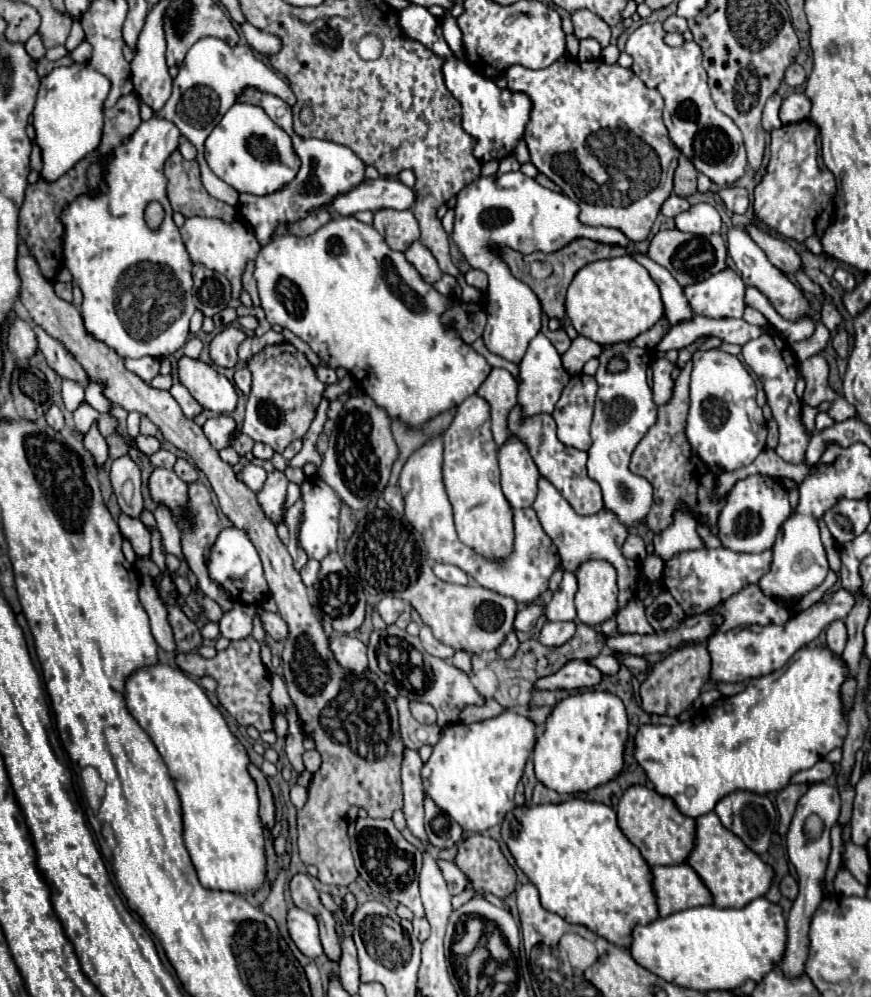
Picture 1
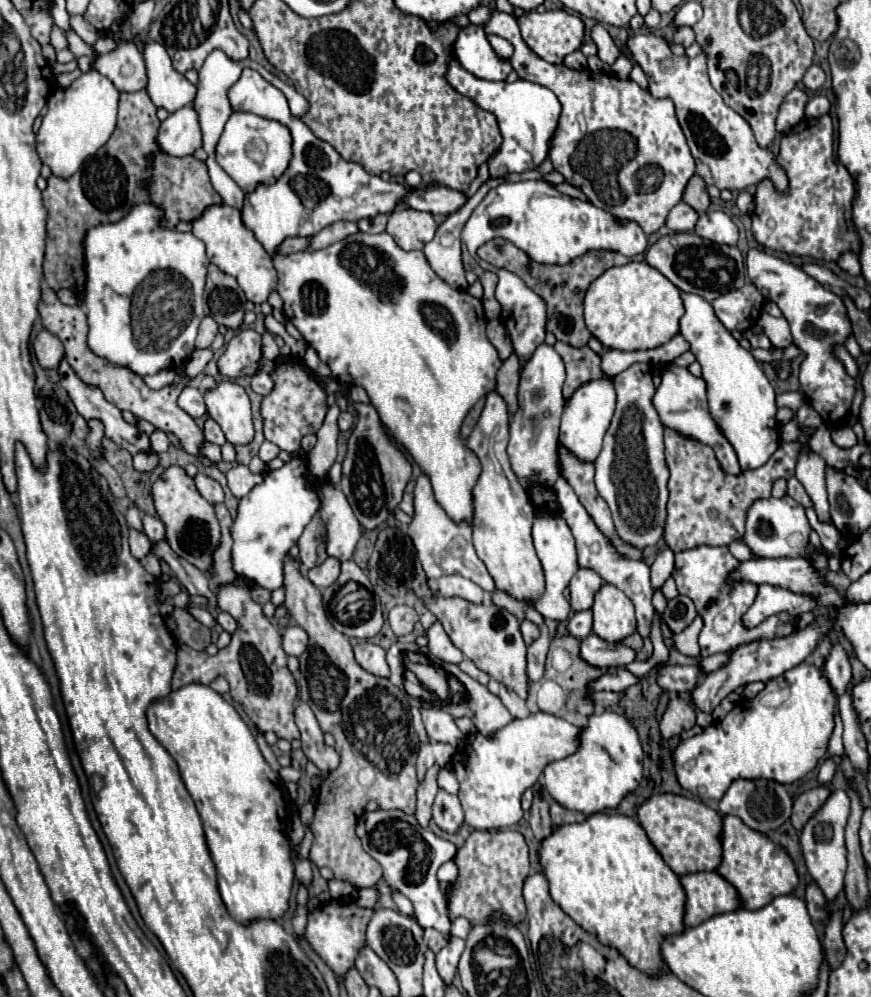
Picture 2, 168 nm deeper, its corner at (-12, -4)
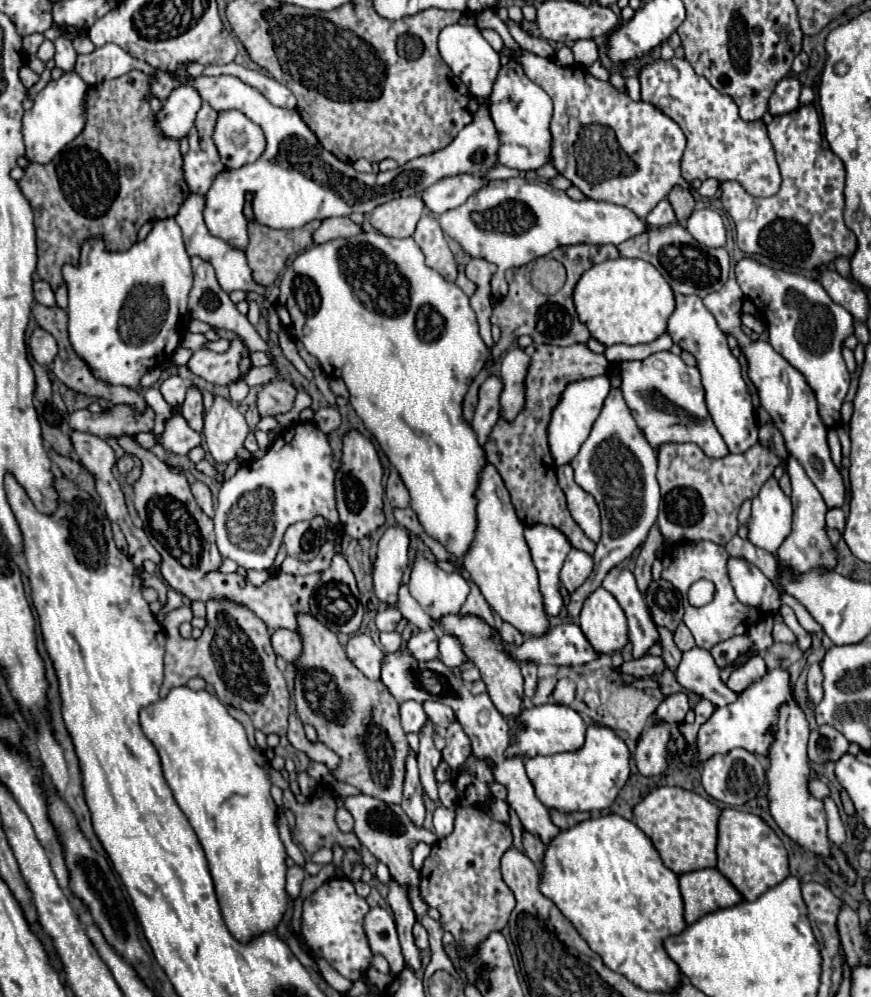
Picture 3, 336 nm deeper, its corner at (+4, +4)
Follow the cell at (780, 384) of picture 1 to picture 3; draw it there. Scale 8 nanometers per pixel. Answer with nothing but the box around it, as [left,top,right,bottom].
[778,455,836,573]

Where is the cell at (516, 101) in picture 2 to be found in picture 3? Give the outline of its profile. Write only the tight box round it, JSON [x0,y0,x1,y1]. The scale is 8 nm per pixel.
[488,61,552,171]

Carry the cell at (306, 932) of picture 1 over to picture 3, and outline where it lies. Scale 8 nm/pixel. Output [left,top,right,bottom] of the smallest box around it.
[302,877,372,981]

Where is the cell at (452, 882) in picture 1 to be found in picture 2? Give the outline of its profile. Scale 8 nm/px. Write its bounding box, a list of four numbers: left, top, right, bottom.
[438,861,458,883]

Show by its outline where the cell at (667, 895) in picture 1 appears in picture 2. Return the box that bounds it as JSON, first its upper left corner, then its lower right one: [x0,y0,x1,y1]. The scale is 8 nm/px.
[680,873,742,927]

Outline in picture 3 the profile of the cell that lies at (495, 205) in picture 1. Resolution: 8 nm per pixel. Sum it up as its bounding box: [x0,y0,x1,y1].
[438,177,646,301]

